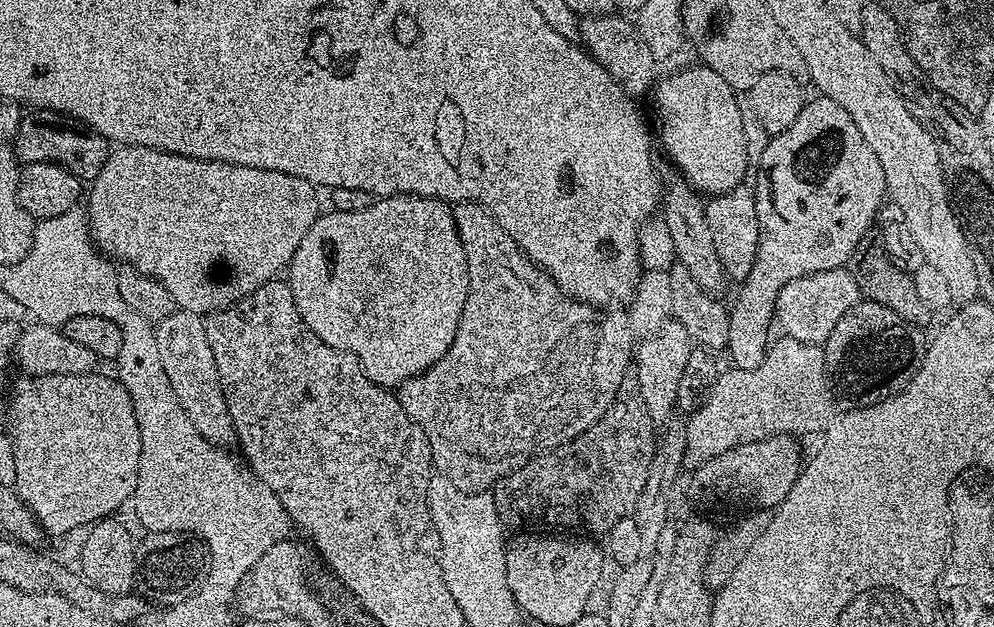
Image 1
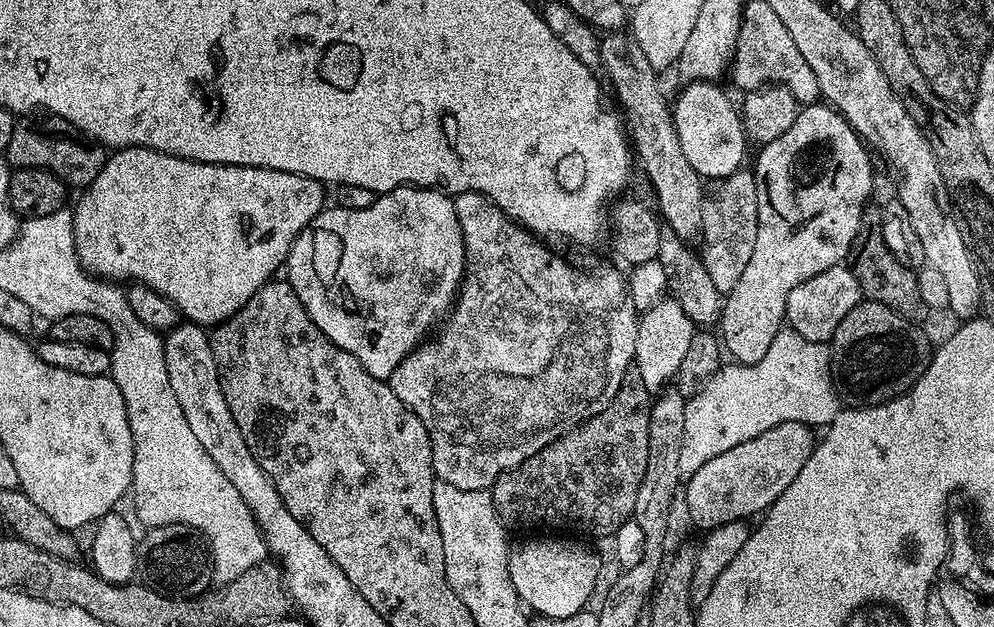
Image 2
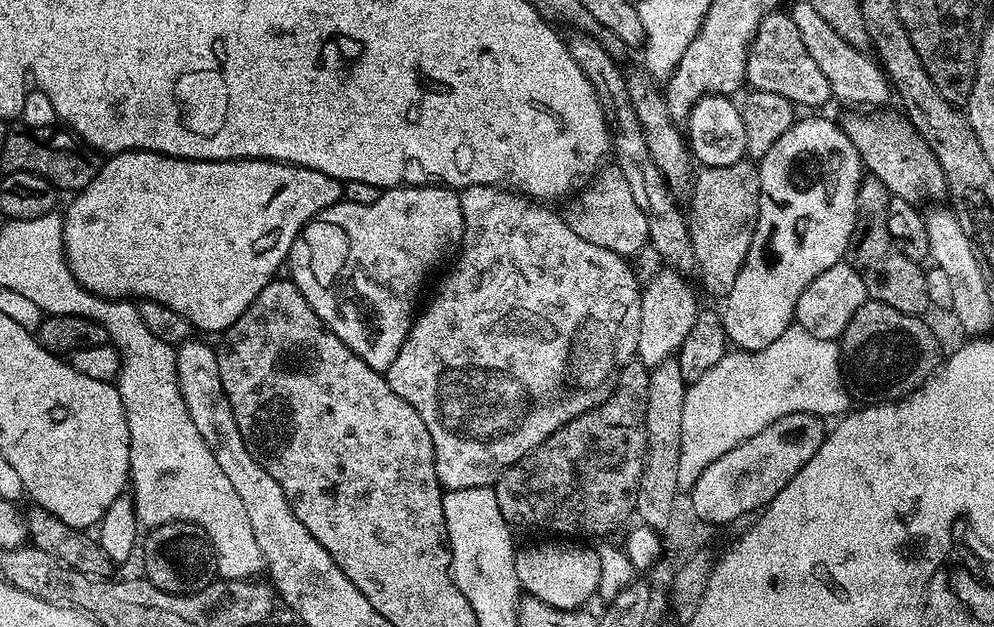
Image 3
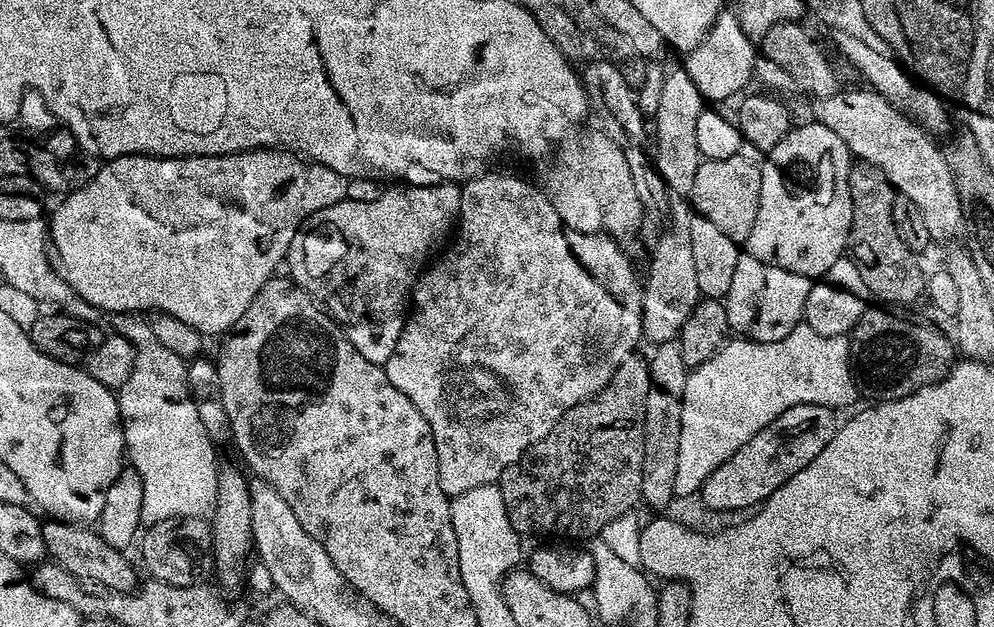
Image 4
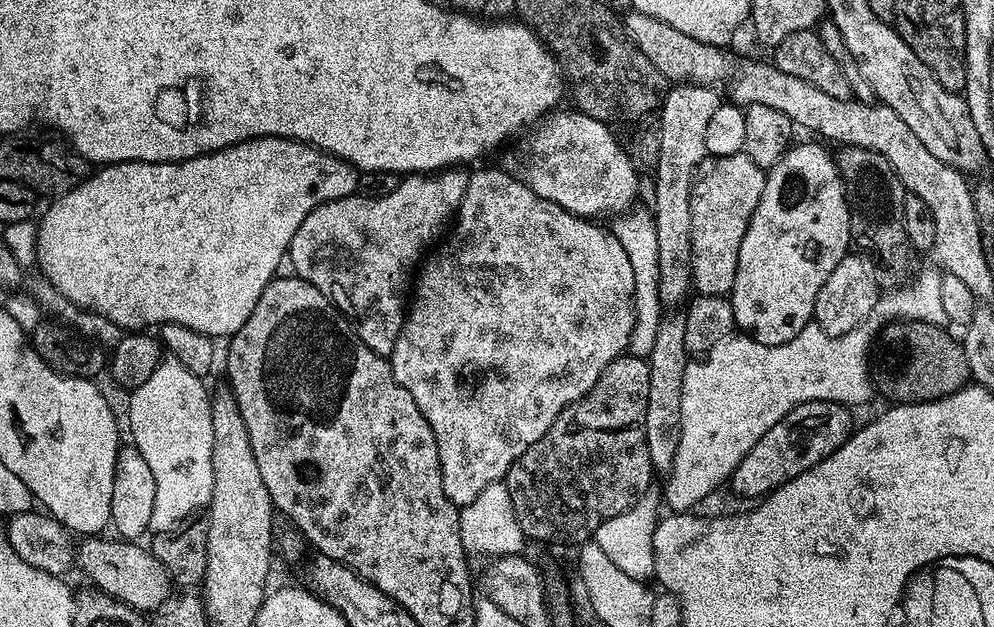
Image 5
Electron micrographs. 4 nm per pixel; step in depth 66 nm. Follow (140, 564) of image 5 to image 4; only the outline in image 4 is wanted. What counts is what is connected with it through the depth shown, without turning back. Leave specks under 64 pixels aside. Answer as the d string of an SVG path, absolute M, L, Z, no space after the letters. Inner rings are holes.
M55 518L45 519L43 525L48 556L70 574L93 585L101 584L99 587L109 592L131 592L137 587L135 566L124 557L127 555L121 549L107 544L100 537L99 531L88 526L66 524Z

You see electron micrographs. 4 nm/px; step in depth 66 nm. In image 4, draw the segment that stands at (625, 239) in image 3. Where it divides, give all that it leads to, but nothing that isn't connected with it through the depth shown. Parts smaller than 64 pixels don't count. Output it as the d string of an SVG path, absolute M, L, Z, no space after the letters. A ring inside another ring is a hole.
M602 130L564 145L557 152L542 186L564 224L580 233L623 240L636 233L646 218L625 155Z

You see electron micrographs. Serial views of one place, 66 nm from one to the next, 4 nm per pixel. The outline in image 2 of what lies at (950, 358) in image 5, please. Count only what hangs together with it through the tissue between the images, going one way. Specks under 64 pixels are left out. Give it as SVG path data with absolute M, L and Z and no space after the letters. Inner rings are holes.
M864 298L859 304L838 322L838 330L834 330L830 341L830 359L832 362L832 383L836 386L836 395L849 408L868 408L872 404L884 404L901 396L918 382L918 378L932 361L934 344L928 341L926 333L920 329L919 323L899 316L890 306L882 306L878 302Z

